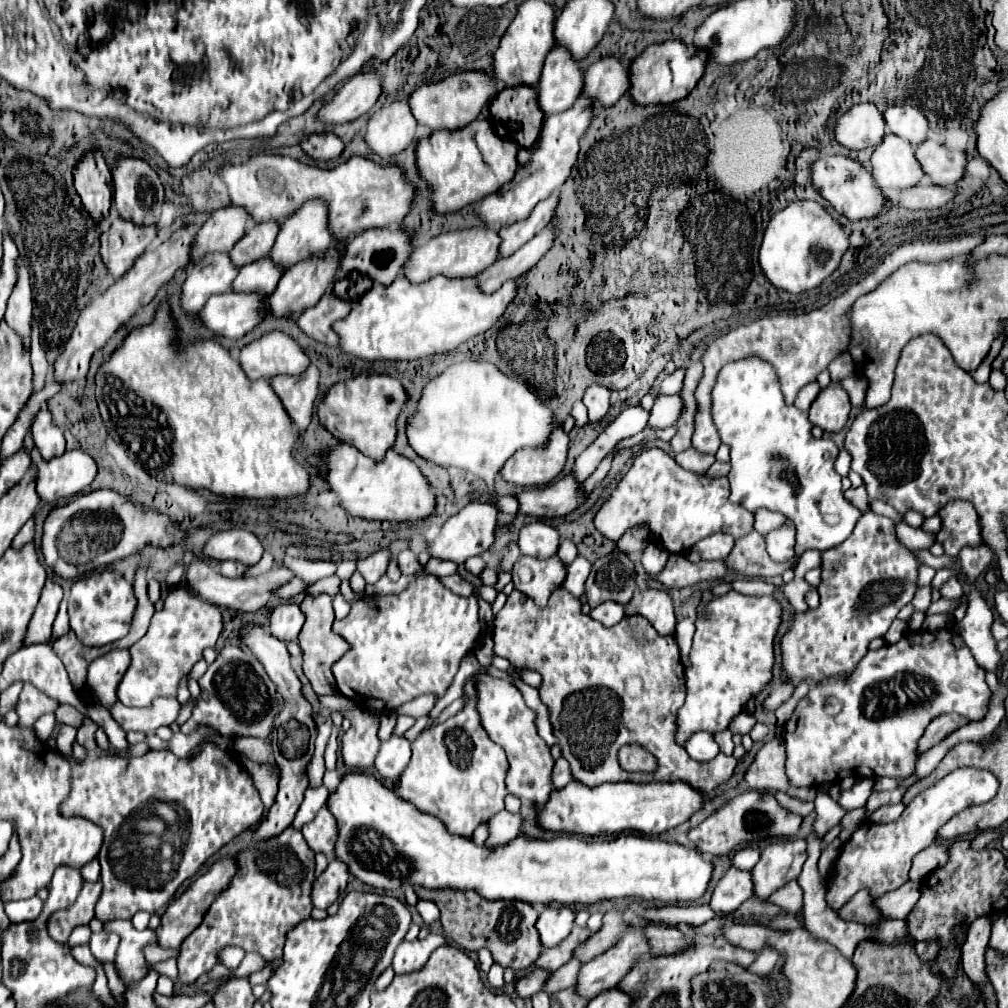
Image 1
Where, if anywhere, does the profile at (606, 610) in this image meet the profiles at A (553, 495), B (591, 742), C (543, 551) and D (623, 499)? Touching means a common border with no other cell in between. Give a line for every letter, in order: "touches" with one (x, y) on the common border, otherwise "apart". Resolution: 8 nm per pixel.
A: apart
B: touches (603, 624)
C: apart
D: apart

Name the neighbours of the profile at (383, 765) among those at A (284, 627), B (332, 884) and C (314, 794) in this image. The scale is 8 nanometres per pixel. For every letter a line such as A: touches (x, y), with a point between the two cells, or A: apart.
A: apart
B: apart
C: apart

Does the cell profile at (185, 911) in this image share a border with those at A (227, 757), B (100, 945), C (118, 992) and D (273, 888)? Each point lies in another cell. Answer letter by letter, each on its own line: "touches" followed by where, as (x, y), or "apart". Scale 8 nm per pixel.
A: touches (167, 906)
B: apart
C: apart
D: touches (211, 902)

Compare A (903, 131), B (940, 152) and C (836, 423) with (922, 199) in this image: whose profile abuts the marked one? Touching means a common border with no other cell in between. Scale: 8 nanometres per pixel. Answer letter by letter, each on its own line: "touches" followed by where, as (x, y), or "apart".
A: apart
B: touches (939, 184)
C: apart

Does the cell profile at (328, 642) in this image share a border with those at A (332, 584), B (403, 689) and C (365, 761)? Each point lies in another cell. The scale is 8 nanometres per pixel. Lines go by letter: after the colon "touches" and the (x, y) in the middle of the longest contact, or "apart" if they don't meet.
A: touches (318, 595)
B: touches (341, 656)
C: touches (328, 695)

